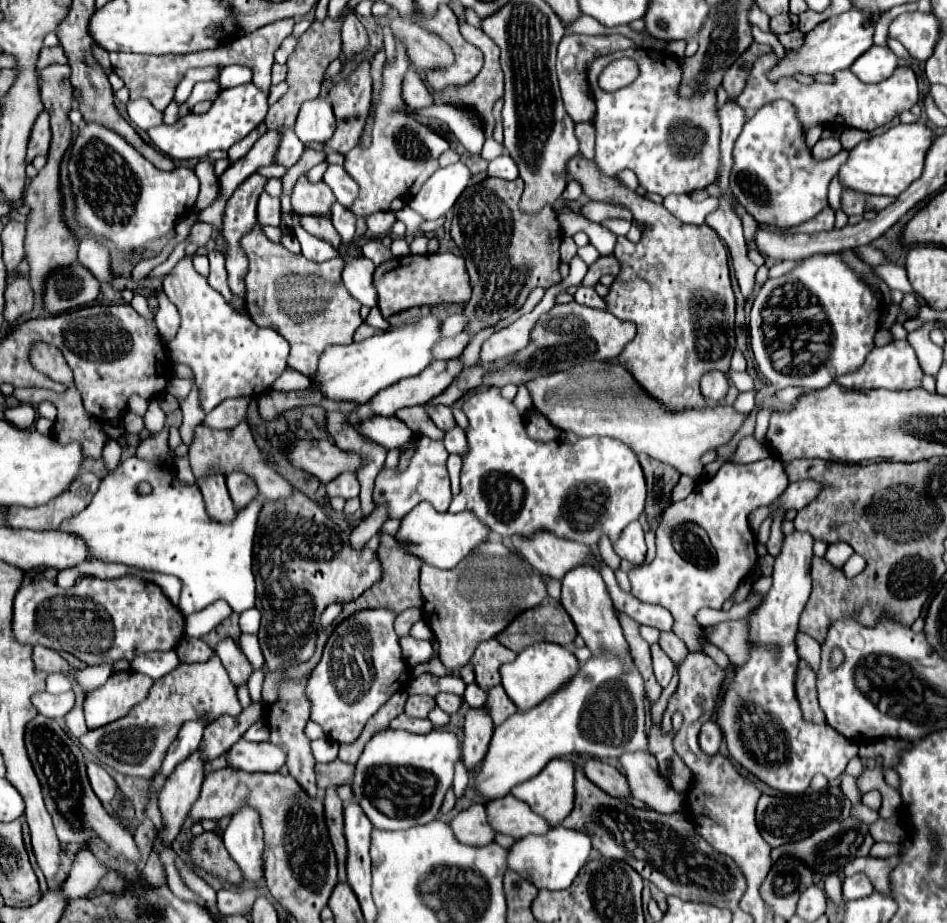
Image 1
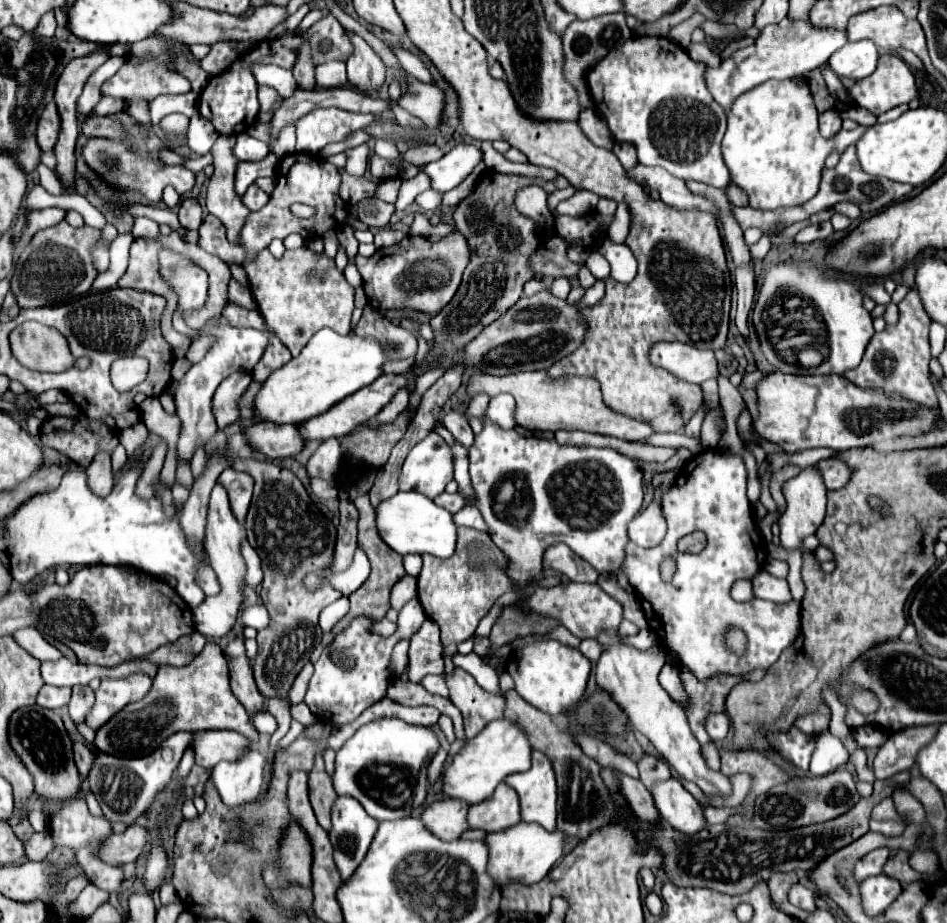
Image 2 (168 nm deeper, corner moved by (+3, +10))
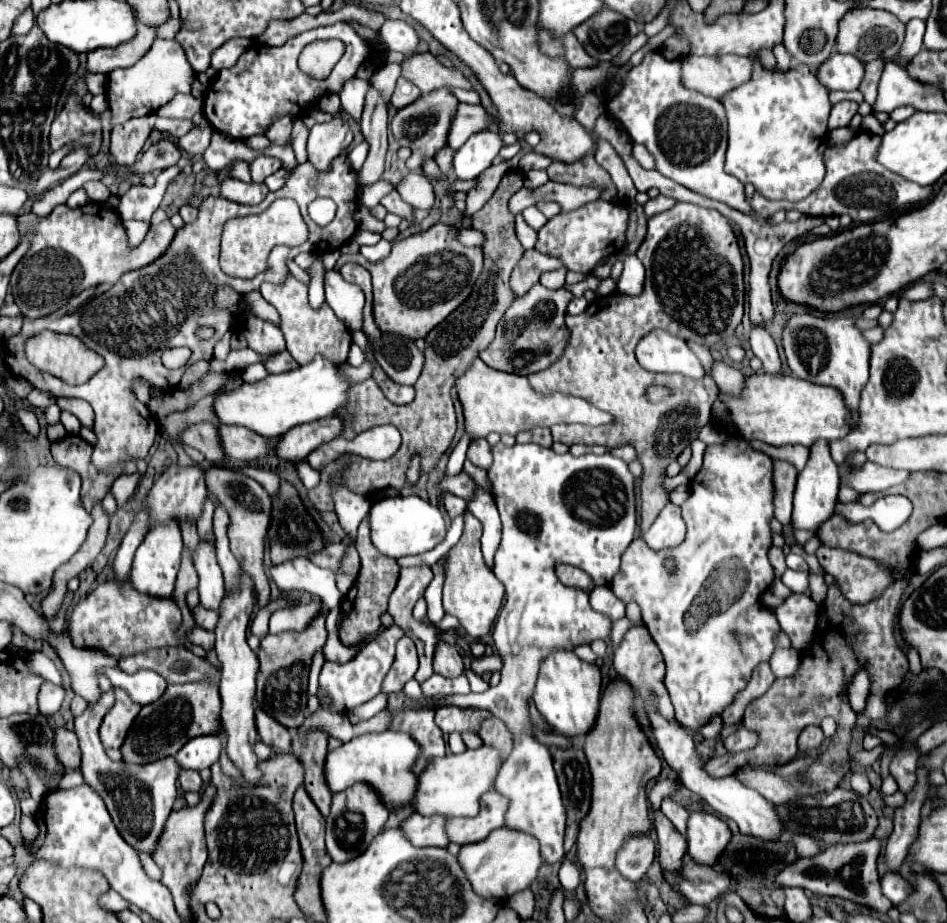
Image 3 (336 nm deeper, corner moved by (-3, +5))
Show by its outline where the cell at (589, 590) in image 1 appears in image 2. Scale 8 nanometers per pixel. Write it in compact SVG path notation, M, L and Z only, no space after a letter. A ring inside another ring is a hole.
M606 631L600 633L596 639L606 647L602 657L596 663L596 681L598 687L608 691L618 705L622 705L622 711L626 717L630 717L630 725L638 729L642 735L650 739L650 743L656 747L656 751L662 755L662 759L686 781L698 785L706 795L710 797L728 797L732 795L732 785L726 775L720 771L712 771L702 753L700 743L694 739L688 717L684 709L662 689L658 683L658 673L662 665L666 663L666 651L660 645L654 645L648 649L648 653L638 651L628 645L620 645L618 631Z

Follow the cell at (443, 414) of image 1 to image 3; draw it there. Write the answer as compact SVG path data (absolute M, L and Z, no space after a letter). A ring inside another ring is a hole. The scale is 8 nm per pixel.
M474 438L468 446L468 460L480 468L488 468L492 462L490 444L484 438Z

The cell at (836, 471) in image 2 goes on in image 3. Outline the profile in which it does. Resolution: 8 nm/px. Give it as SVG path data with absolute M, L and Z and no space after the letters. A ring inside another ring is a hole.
M864 462L858 468L846 468L840 476L840 484L854 488L856 492L884 492L908 478L906 470L884 468L874 462Z

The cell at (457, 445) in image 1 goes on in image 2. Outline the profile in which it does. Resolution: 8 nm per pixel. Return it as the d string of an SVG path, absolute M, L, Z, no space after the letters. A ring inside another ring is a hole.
M460 443L452 445L454 455L454 479L458 483L458 493L462 491L464 497L468 497L468 505L474 505L474 489L470 489L470 475L468 475L468 449L464 449Z

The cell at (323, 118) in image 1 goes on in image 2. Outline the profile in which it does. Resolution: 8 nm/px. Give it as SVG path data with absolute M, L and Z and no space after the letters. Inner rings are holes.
M336 107L330 109L314 109L296 121L296 151L300 153L318 153L328 143L342 141L348 133L356 129L364 129L374 121L374 115L360 115L342 111Z

